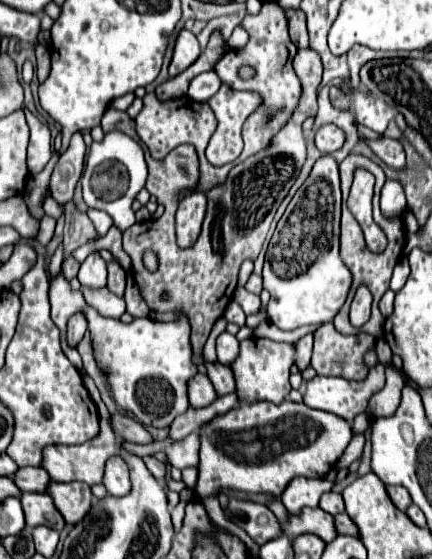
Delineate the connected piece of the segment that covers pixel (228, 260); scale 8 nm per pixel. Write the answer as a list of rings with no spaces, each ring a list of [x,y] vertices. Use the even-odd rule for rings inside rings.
[[[306,47],[298,49],[294,57],[294,71],[302,79],[302,101],[298,105],[298,113],[286,123],[286,127],[280,129],[280,133],[274,137],[270,147],[240,165],[236,165],[230,171],[230,177],[224,185],[214,187],[208,193],[208,215],[202,225],[202,237],[198,237],[196,245],[190,249],[180,249],[176,245],[174,235],[174,213],[178,205],[178,189],[192,189],[198,181],[198,157],[190,144],[178,145],[170,155],[166,155],[162,161],[152,159],[146,155],[148,163],[148,181],[146,189],[154,193],[162,205],[166,205],[166,211],[160,219],[148,221],[148,223],[136,223],[134,227],[124,231],[124,251],[132,259],[132,273],[140,287],[142,297],[146,297],[146,305],[156,311],[174,311],[176,307],[186,311],[192,325],[192,349],[194,359],[198,365],[202,365],[204,357],[204,343],[210,335],[212,325],[222,317],[228,301],[232,299],[232,293],[238,283],[238,271],[240,265],[246,259],[256,259],[262,251],[264,239],[268,235],[270,223],[264,221],[268,211],[272,209],[278,193],[284,189],[286,181],[292,181],[300,175],[300,169],[306,161],[306,139],[302,133],[302,123],[316,115],[318,111],[318,87],[322,81],[322,59],[320,53]],[[146,251],[152,251],[158,255],[158,269],[150,271],[146,269],[142,255]]]

